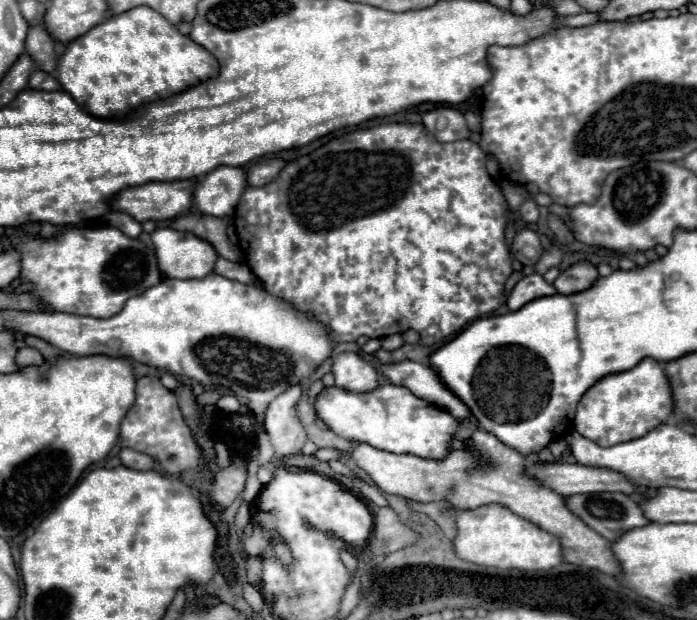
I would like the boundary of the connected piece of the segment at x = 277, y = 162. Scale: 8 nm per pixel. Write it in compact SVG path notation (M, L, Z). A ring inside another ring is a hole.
M270 158L270 160L262 160L262 162L254 164L246 176L248 186L264 186L264 184L272 182L278 176L278 172L284 168L284 164L286 162L280 158Z

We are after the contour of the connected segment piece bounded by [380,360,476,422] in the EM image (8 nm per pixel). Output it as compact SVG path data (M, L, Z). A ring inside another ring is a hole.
M392 362L392 364L382 364L380 366L382 374L396 386L404 386L408 388L412 394L416 394L418 398L436 404L438 408L448 410L452 416L456 416L458 420L462 418L470 418L472 422L476 422L470 414L470 410L464 406L462 400L458 400L436 376L436 372L426 366L426 364L418 364L418 362Z

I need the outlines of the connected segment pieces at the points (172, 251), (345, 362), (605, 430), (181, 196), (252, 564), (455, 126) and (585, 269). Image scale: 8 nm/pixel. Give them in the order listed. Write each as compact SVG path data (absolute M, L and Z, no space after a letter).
M158 228L152 232L158 268L166 278L200 280L214 270L218 254L206 242L188 232Z
M354 352L336 354L332 372L336 378L336 386L344 388L346 392L352 392L352 394L372 392L380 386L378 372L374 370L374 366L366 360L362 360Z
M644 358L632 370L610 374L596 382L580 400L574 426L584 438L608 448L648 434L652 428L666 424L674 414L674 394L664 366L654 358Z
M194 180L180 182L148 182L136 188L118 192L110 208L130 214L138 222L146 220L170 220L192 206Z
M248 558L248 580L256 590L262 590L260 576L262 576L262 560L260 558Z
M439 106L424 114L422 124L438 142L456 142L468 138L470 130L464 116L450 106Z
M582 262L582 264L576 264L572 268L568 268L566 272L562 272L554 286L558 290L558 294L576 294L576 292L584 292L588 290L592 284L596 284L598 280L598 270L588 264L588 262Z

